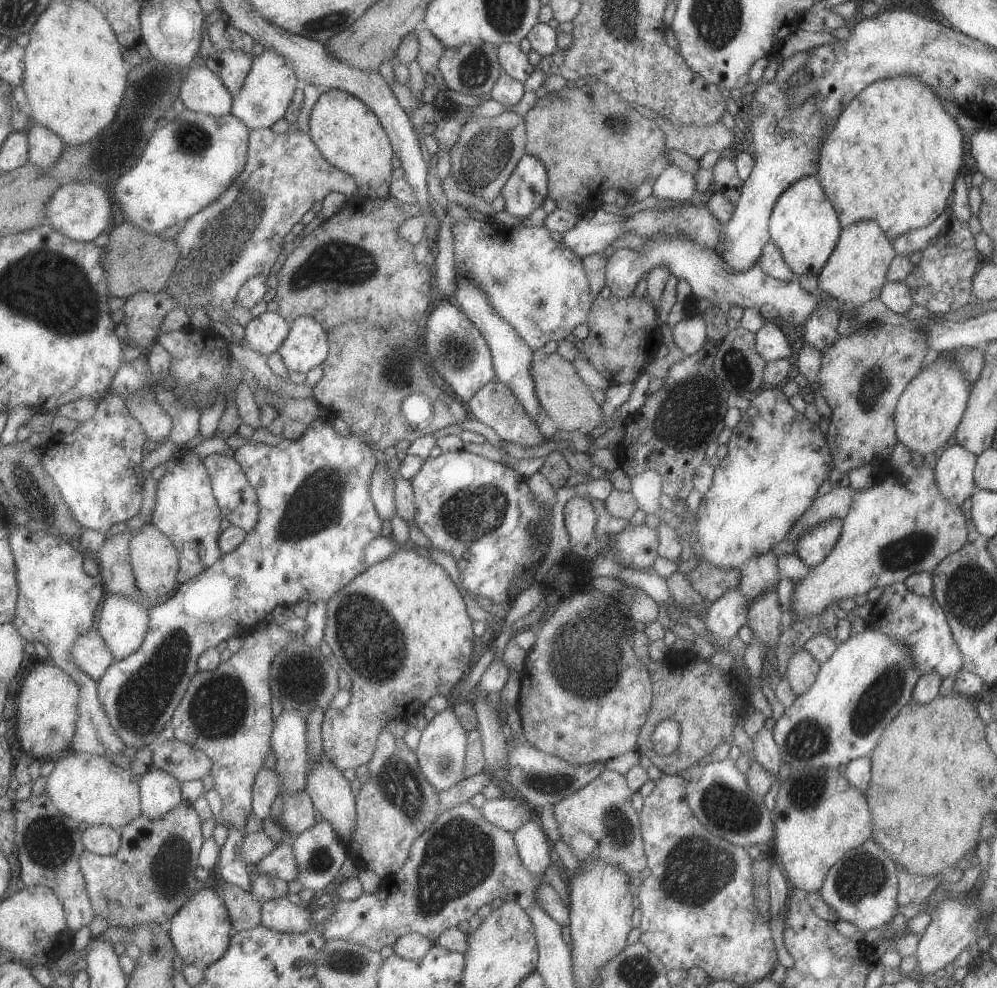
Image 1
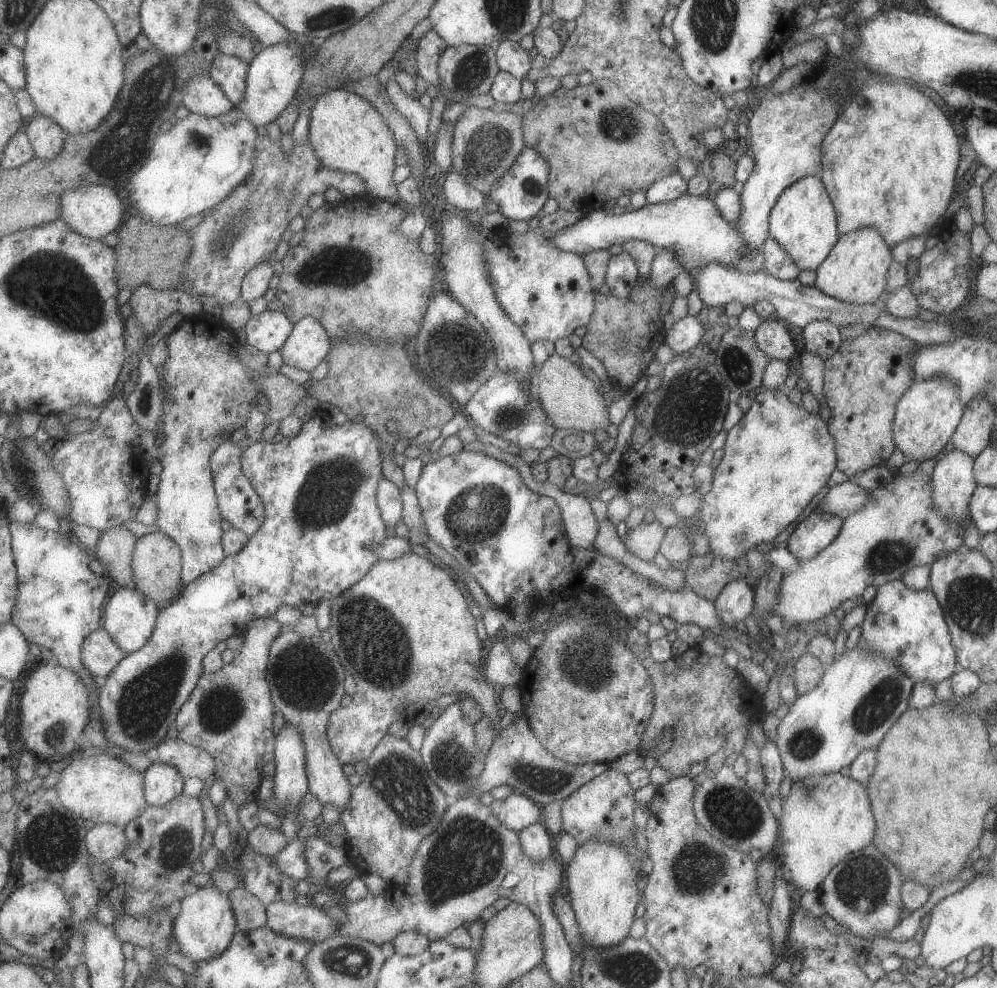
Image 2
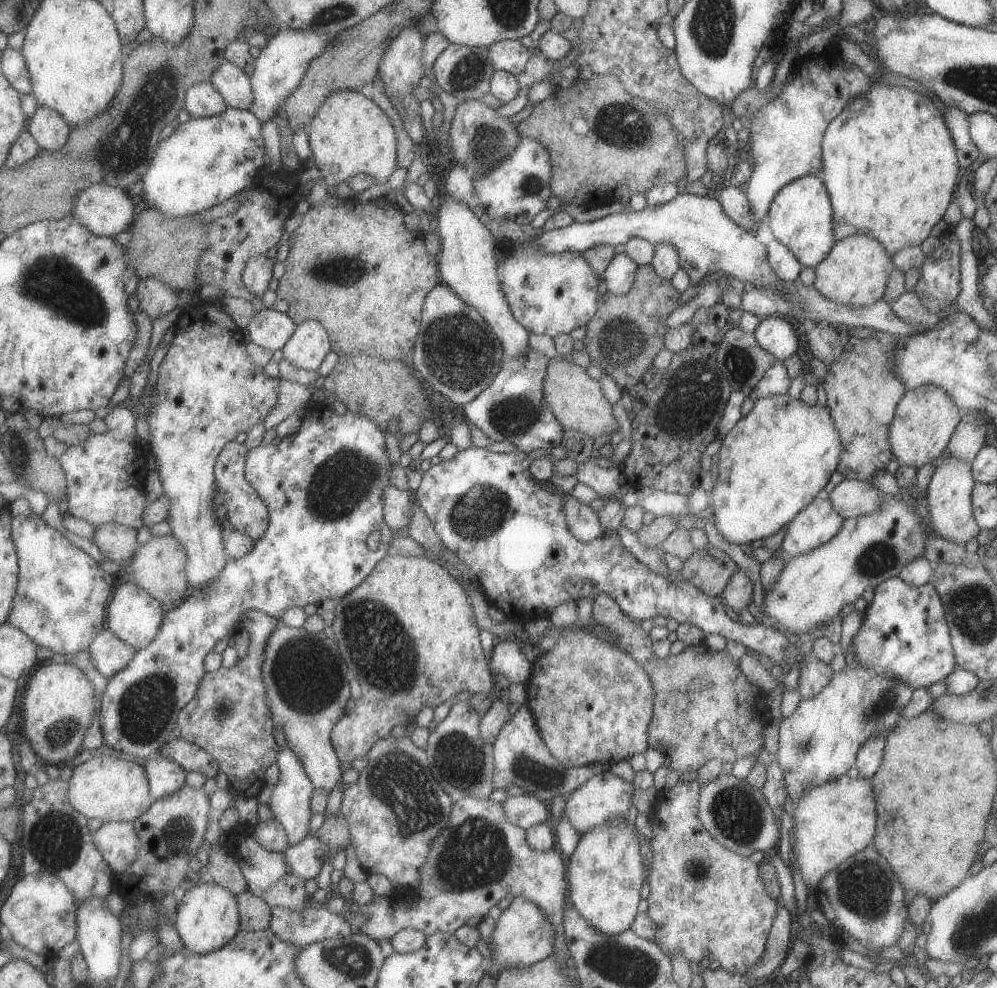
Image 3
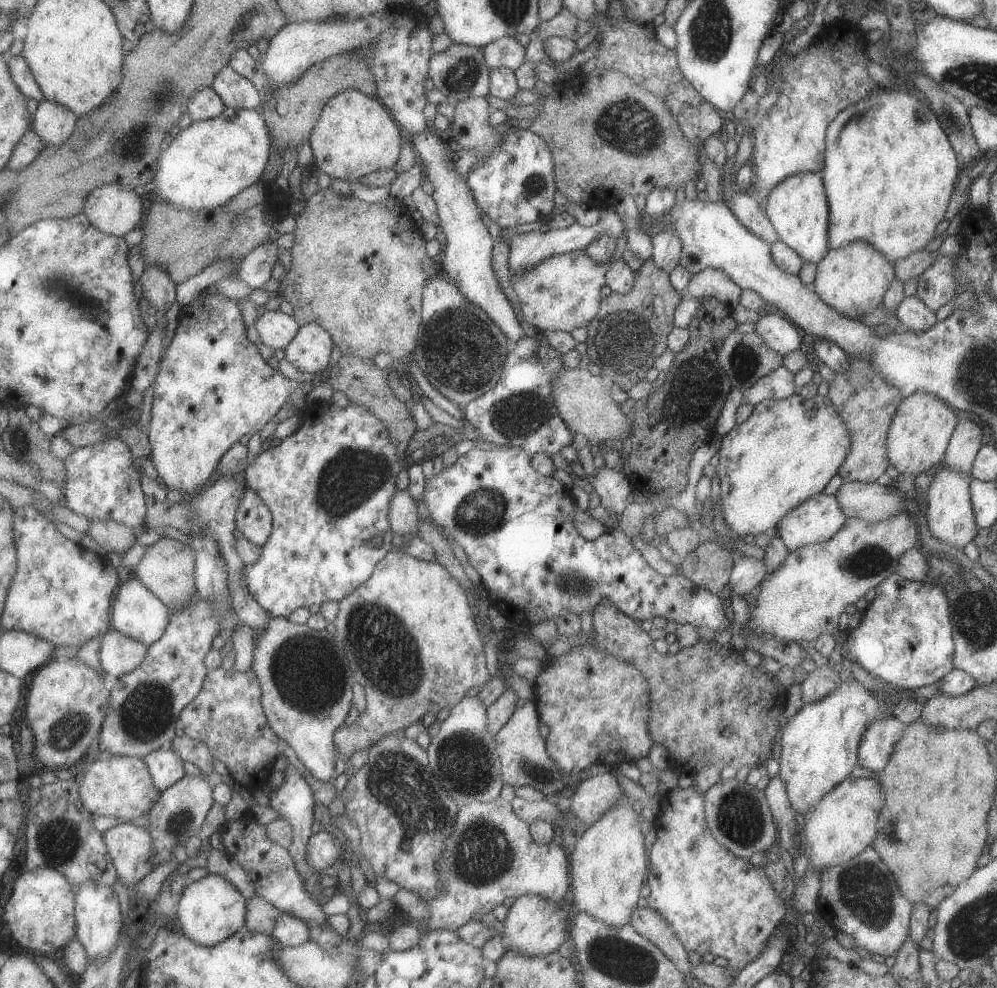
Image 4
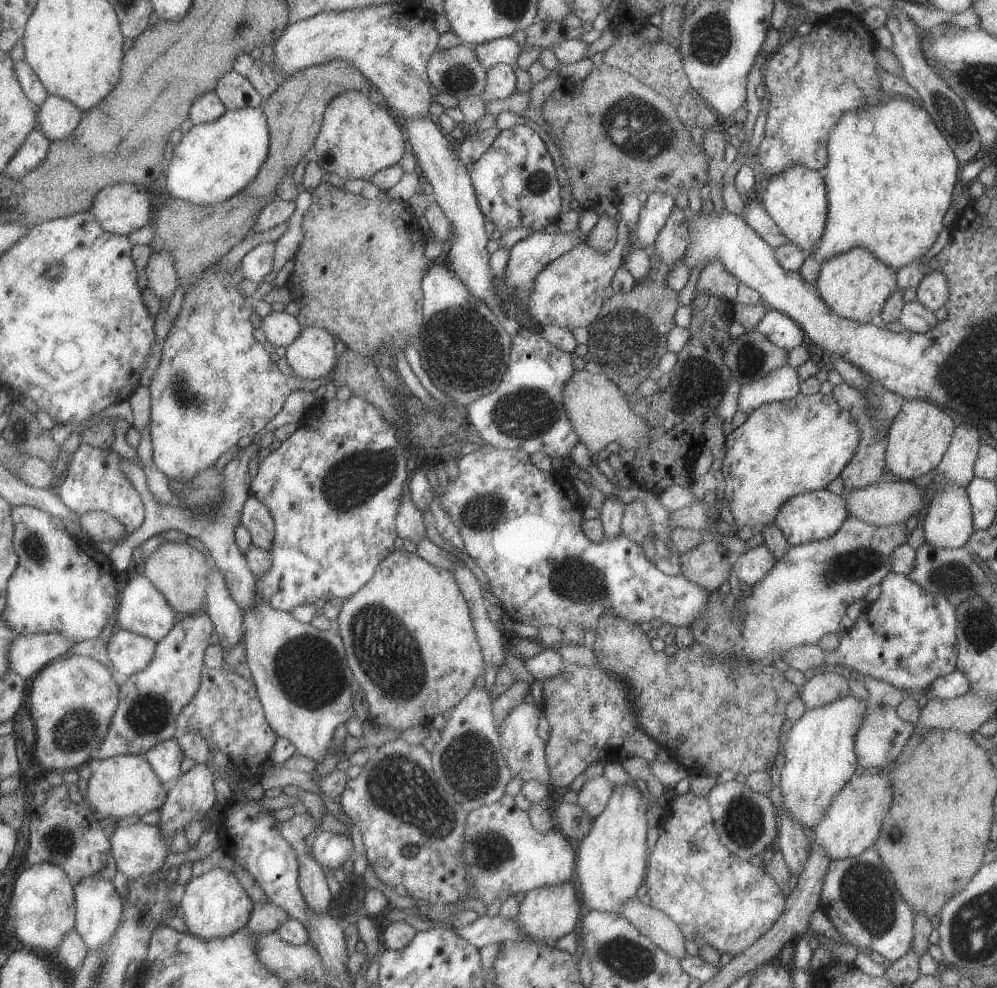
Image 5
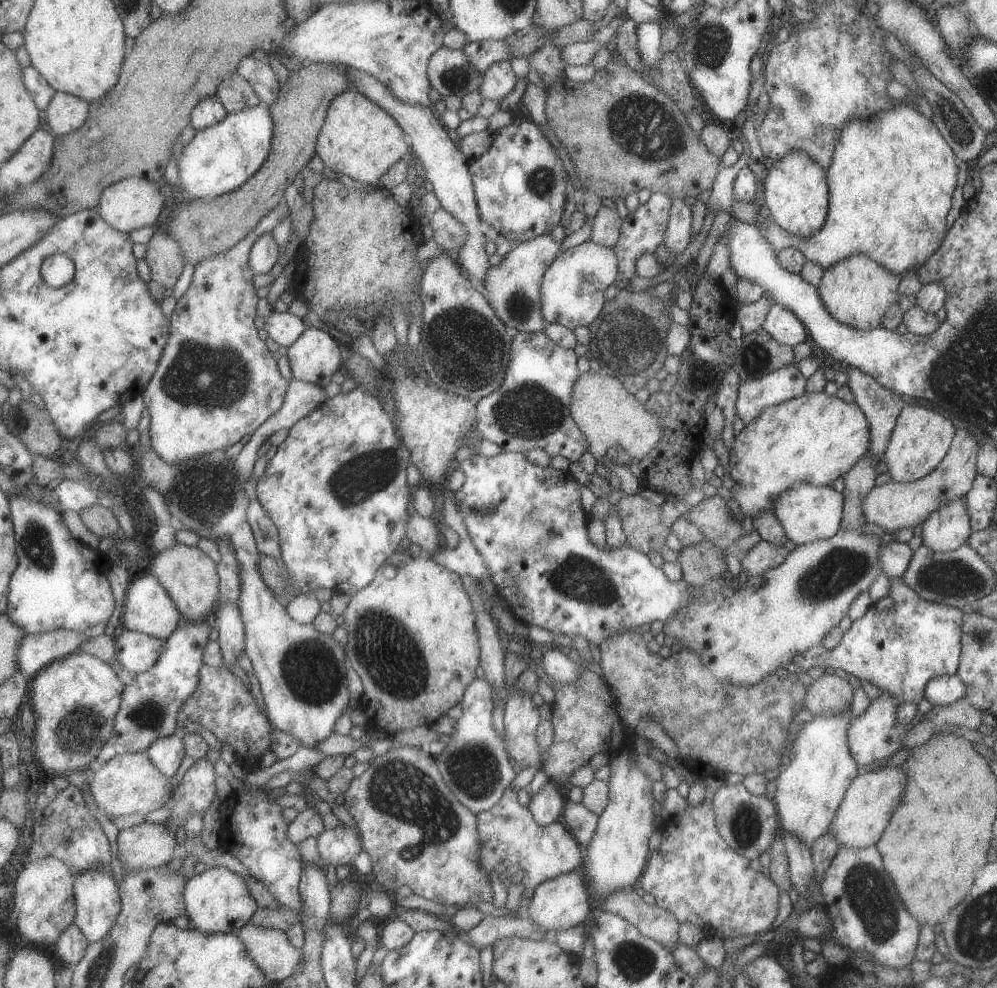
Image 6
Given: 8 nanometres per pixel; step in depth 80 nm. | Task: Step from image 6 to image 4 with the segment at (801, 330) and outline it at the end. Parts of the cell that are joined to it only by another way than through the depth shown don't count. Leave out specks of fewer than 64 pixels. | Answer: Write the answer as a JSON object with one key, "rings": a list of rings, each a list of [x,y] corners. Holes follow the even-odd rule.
{"rings":[[[778,311],[761,314],[754,324],[754,331],[769,348],[782,357],[801,346],[801,335],[796,324],[791,324],[789,319]]]}

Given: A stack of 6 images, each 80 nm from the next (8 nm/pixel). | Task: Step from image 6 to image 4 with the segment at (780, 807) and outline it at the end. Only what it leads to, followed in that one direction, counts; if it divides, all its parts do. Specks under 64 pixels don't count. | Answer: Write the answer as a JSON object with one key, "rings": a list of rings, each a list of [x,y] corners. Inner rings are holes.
{"rings":[[[857,681],[841,684],[826,697],[816,703],[803,704],[797,713],[787,718],[787,723],[781,728],[782,734],[777,736],[777,743],[781,746],[779,756],[778,777],[784,784],[790,807],[802,816],[817,804],[826,792],[836,787],[855,766],[858,765],[857,749],[864,728],[879,715],[891,713],[896,705],[889,707],[881,703],[872,691],[863,688]]]}

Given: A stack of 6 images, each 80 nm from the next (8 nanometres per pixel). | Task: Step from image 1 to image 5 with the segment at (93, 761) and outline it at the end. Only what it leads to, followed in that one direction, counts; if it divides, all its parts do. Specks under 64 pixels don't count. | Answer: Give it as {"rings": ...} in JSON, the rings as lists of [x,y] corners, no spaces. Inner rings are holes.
{"rings":[[[117,755],[102,761],[97,761],[88,781],[87,800],[100,817],[113,816],[118,820],[125,816],[145,816],[151,810],[160,810],[168,799],[168,792],[160,776],[155,772],[153,765],[146,755]]]}

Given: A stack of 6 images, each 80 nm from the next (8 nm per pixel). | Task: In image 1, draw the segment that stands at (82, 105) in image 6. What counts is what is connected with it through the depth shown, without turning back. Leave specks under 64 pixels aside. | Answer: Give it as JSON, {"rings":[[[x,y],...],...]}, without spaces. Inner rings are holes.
{"rings":[[[35,123],[28,132],[30,140],[30,162],[35,163],[42,171],[49,170],[61,160],[66,142],[51,128]]]}

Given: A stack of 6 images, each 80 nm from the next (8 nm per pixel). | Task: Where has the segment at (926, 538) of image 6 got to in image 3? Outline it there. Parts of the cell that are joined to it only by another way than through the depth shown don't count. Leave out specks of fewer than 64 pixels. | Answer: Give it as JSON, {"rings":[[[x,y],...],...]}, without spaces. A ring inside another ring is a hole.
{"rings":[[[950,456],[942,464],[936,466],[927,484],[925,496],[930,525],[935,536],[962,545],[967,540],[976,538],[980,528],[975,522],[970,501],[973,483],[970,463],[967,461],[960,461]]]}

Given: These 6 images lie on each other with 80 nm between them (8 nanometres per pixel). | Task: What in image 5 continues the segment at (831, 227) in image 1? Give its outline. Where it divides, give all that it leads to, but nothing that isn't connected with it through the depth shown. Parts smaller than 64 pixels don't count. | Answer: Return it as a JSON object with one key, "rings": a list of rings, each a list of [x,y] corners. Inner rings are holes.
{"rings":[[[802,164],[786,166],[779,174],[768,178],[767,186],[762,193],[762,207],[786,236],[789,244],[800,248],[805,254],[815,254],[814,248],[824,232],[828,209],[821,172],[811,170]]]}

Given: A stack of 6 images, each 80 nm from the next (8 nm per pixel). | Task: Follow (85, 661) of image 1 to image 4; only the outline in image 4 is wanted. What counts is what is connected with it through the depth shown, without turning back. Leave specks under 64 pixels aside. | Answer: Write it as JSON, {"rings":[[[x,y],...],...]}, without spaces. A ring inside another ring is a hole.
{"rings":[[[111,628],[99,645],[99,664],[109,679],[121,678],[146,661],[149,649],[148,644]]]}

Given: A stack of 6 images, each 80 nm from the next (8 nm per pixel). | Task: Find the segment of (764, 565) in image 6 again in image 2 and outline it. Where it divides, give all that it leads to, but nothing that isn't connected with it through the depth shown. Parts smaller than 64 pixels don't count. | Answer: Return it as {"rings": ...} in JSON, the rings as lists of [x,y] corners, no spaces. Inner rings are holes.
{"rings":[[[743,577],[725,584],[713,602],[721,624],[735,628],[735,623],[743,622],[752,612],[754,594],[750,586]]]}

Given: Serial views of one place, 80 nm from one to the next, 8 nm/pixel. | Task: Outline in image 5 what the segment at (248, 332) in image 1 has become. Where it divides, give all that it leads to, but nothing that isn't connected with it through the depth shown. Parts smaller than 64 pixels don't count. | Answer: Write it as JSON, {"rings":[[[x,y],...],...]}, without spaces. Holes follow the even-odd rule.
{"rings":[[[270,312],[263,319],[263,326],[261,327],[265,332],[265,336],[271,344],[276,347],[291,346],[304,329],[299,322],[298,317],[287,314],[287,312]]]}

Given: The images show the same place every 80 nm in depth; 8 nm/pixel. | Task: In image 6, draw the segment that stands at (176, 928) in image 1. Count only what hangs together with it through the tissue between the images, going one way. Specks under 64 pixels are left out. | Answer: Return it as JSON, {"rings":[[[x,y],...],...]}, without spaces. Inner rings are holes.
{"rings":[[[210,866],[209,869],[188,880],[184,890],[186,914],[190,927],[204,933],[238,933],[258,912],[260,904],[252,894],[245,878],[225,866]]]}

